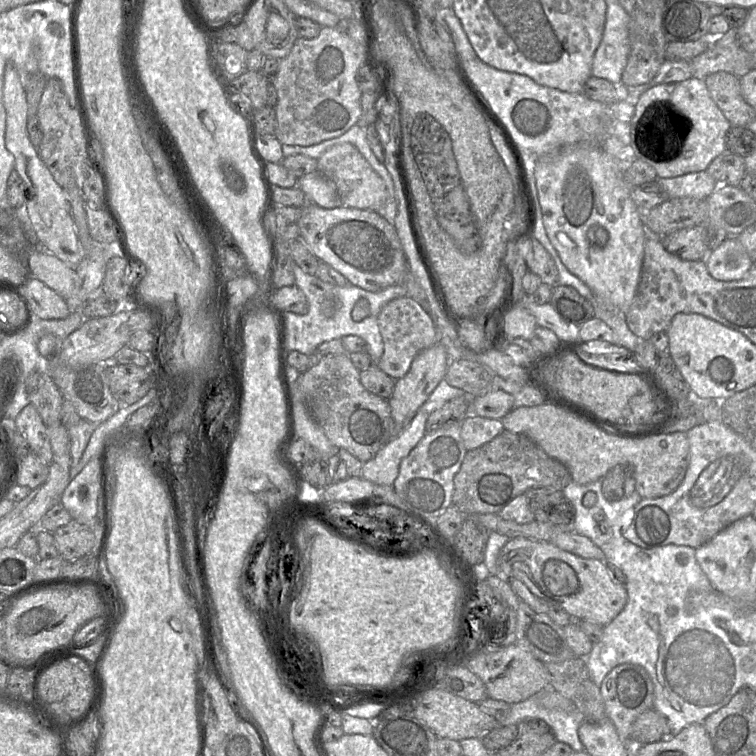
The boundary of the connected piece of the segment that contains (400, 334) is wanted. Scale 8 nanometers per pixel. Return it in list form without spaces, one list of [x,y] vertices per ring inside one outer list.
[[[410,296],[393,299],[384,305],[378,317],[378,324],[384,351],[376,365],[394,380],[407,374],[419,352],[439,343],[439,332],[432,317]]]

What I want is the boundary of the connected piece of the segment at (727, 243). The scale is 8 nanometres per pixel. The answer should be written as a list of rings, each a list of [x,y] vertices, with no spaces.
[[[729,236],[705,258],[710,275],[720,281],[742,279],[753,261],[737,236]]]

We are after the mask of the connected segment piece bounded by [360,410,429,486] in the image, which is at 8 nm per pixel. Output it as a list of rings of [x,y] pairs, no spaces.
[[[418,410],[411,420],[410,424],[406,426],[397,437],[393,437],[384,447],[382,447],[376,453],[376,455],[372,459],[363,463],[360,477],[377,485],[393,485],[395,479],[399,474],[400,462],[403,458],[409,455],[409,453],[424,437],[426,433],[425,426],[428,417],[428,413]]]

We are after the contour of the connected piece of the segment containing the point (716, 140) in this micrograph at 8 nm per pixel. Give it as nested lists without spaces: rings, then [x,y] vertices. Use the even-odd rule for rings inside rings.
[[[690,79],[657,84],[634,100],[634,113],[630,120],[630,147],[634,157],[650,163],[658,178],[672,178],[686,173],[706,170],[711,161],[727,151],[727,134],[732,125],[712,99],[703,79]]]

